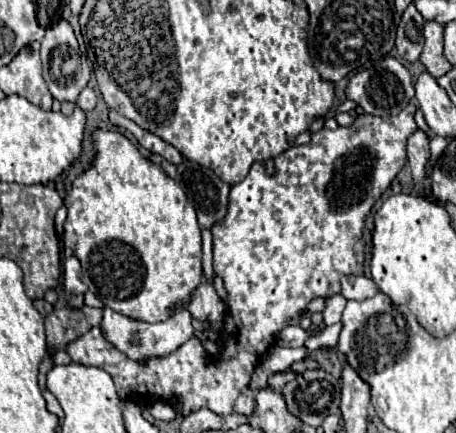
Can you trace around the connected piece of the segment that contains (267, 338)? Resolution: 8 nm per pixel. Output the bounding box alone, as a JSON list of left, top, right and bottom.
[66,103,418,417]

